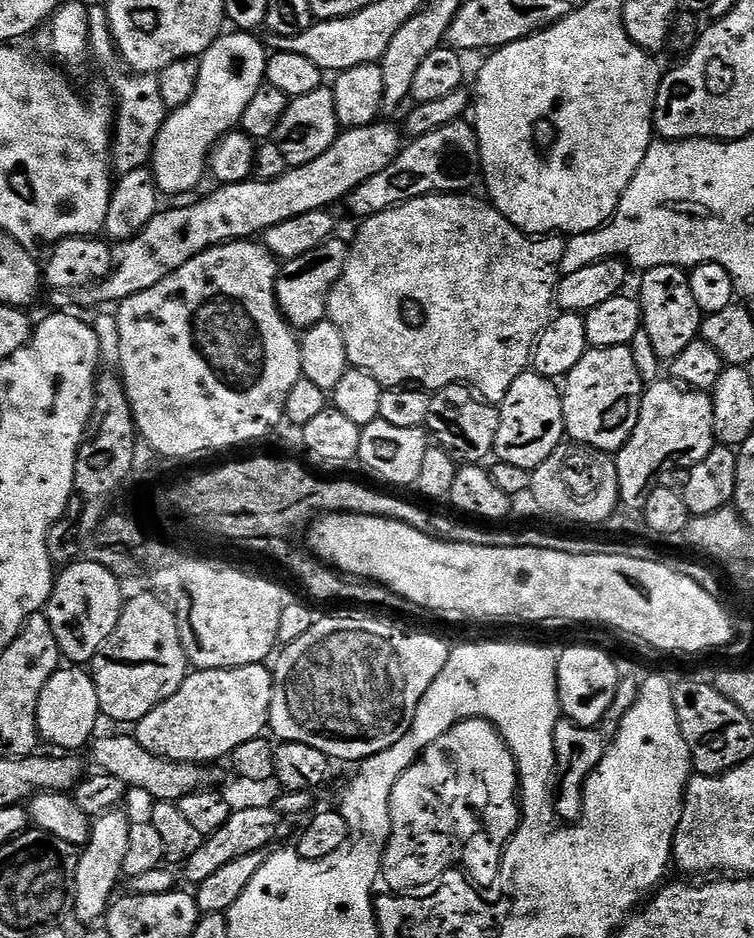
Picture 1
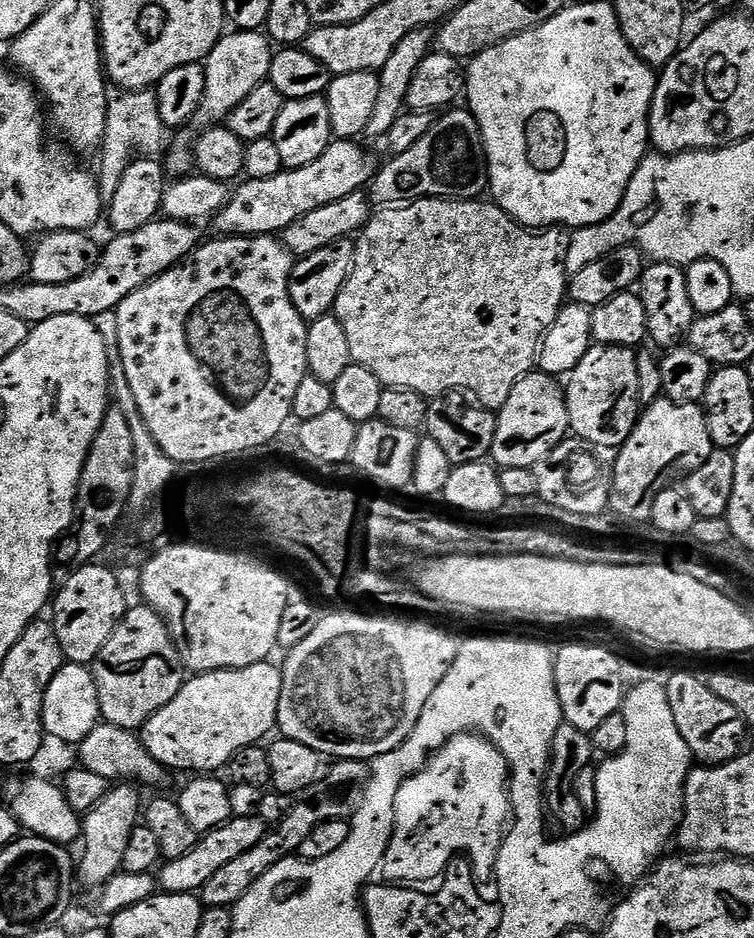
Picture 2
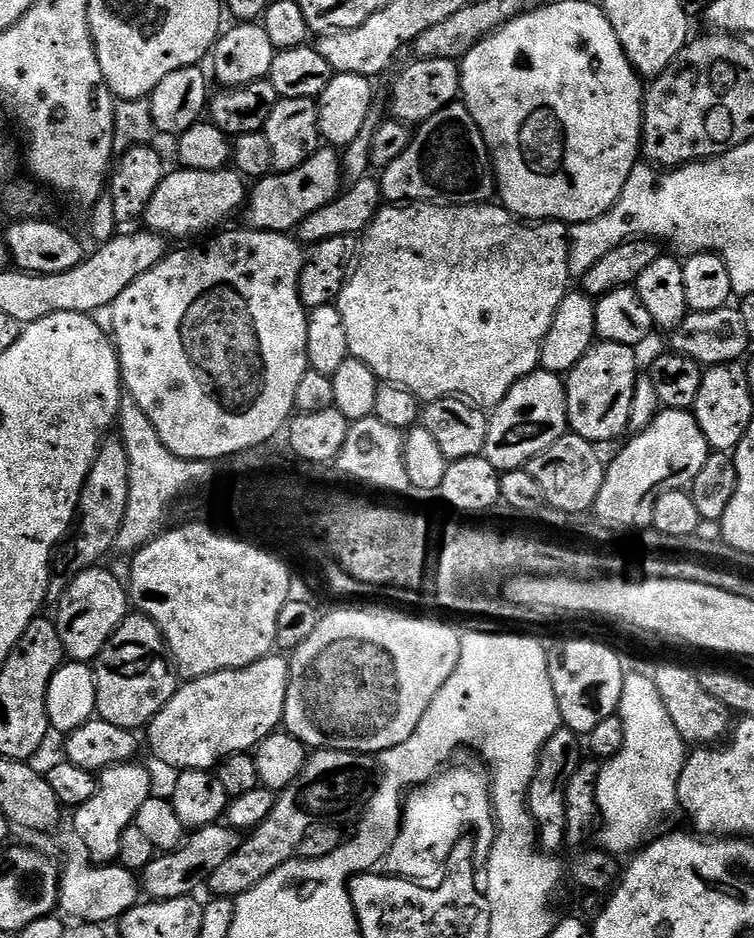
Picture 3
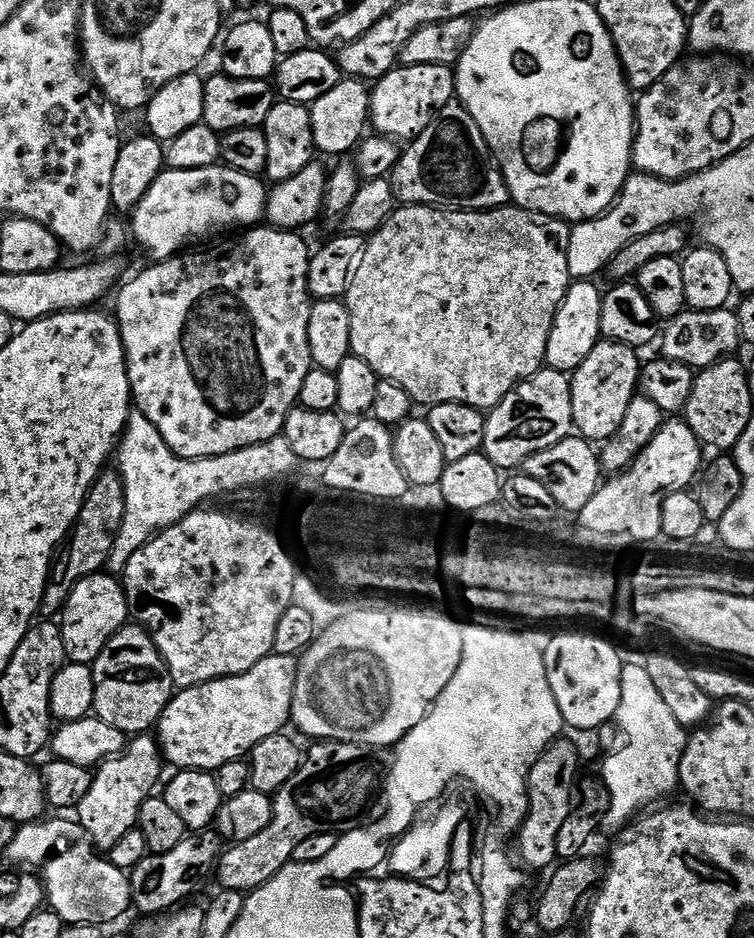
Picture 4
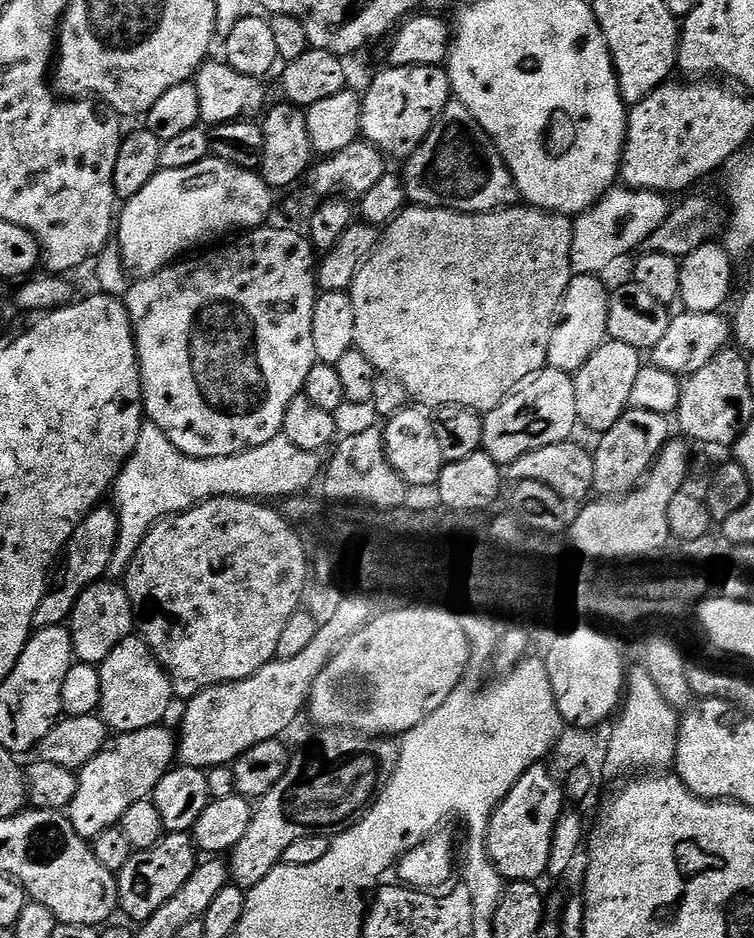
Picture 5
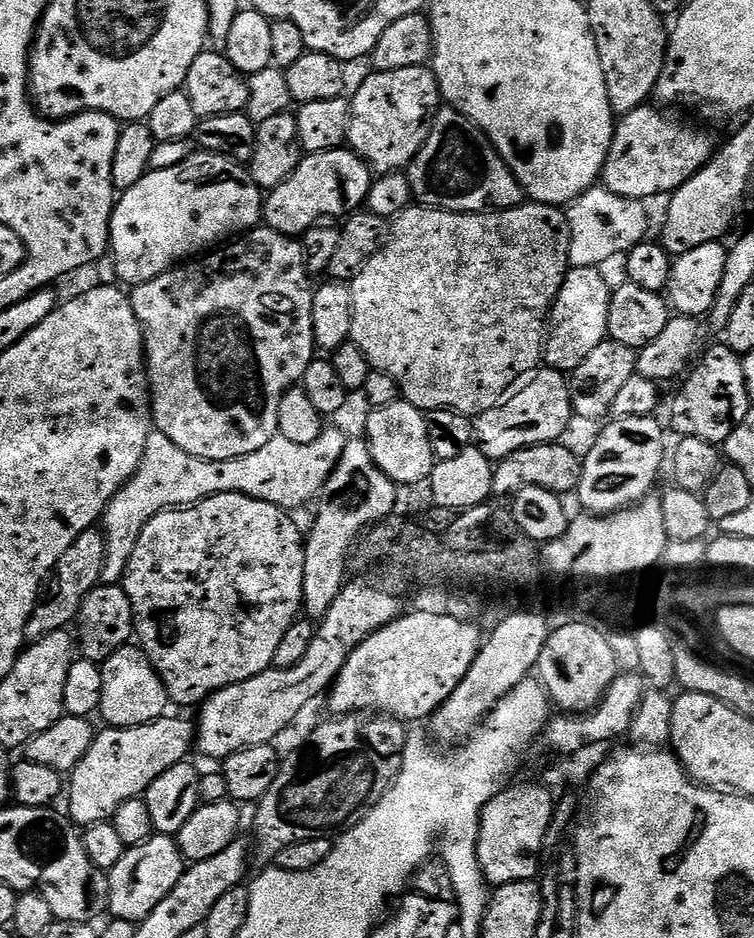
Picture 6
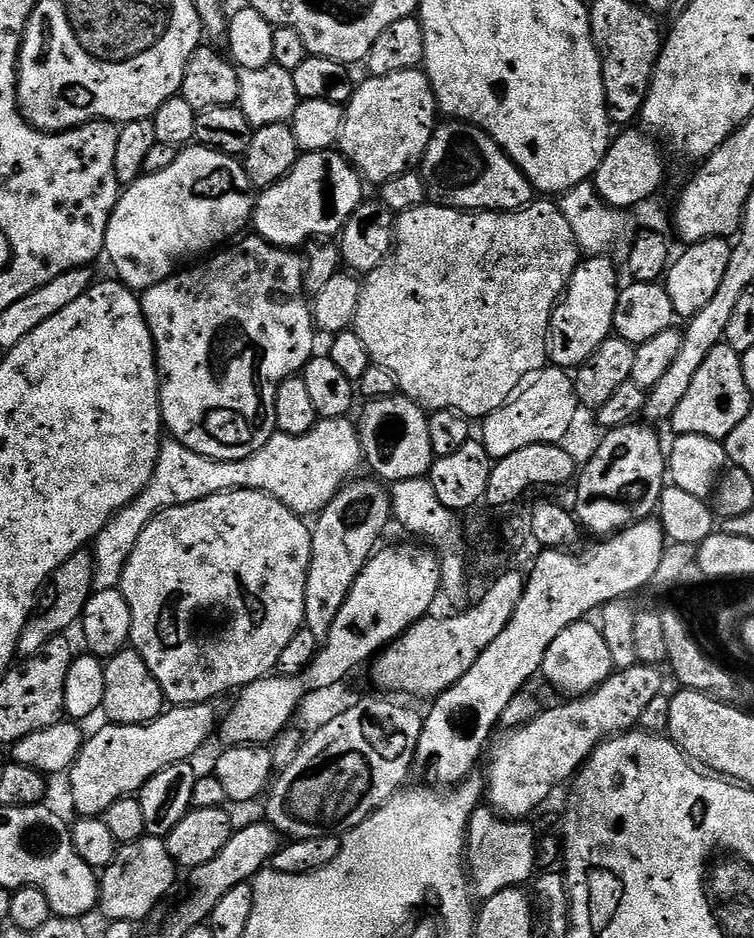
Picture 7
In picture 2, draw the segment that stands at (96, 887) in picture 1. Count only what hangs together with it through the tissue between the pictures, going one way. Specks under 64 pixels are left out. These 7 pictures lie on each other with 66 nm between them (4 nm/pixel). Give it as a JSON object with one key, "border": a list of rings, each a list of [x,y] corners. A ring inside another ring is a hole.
{"border":[[[120,782],[109,787],[108,793],[82,816],[82,845],[84,853],[78,856],[78,876],[88,884],[103,886],[121,871],[120,863],[126,854],[130,834],[142,820],[142,800],[140,804],[139,787],[128,782]]]}

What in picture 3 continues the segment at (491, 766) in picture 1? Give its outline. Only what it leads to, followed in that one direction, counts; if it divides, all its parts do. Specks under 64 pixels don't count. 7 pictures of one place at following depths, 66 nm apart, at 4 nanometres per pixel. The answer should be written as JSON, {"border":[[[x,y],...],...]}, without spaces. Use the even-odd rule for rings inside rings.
{"border":[[[452,768],[441,771],[439,776],[413,787],[404,801],[404,815],[400,821],[400,833],[394,842],[392,856],[389,856],[388,865],[394,872],[401,872],[407,876],[424,876],[433,872],[440,865],[448,849],[456,837],[464,833],[476,833],[478,846],[484,850],[496,840],[496,817],[492,807],[492,790],[490,780],[476,768]]]}

